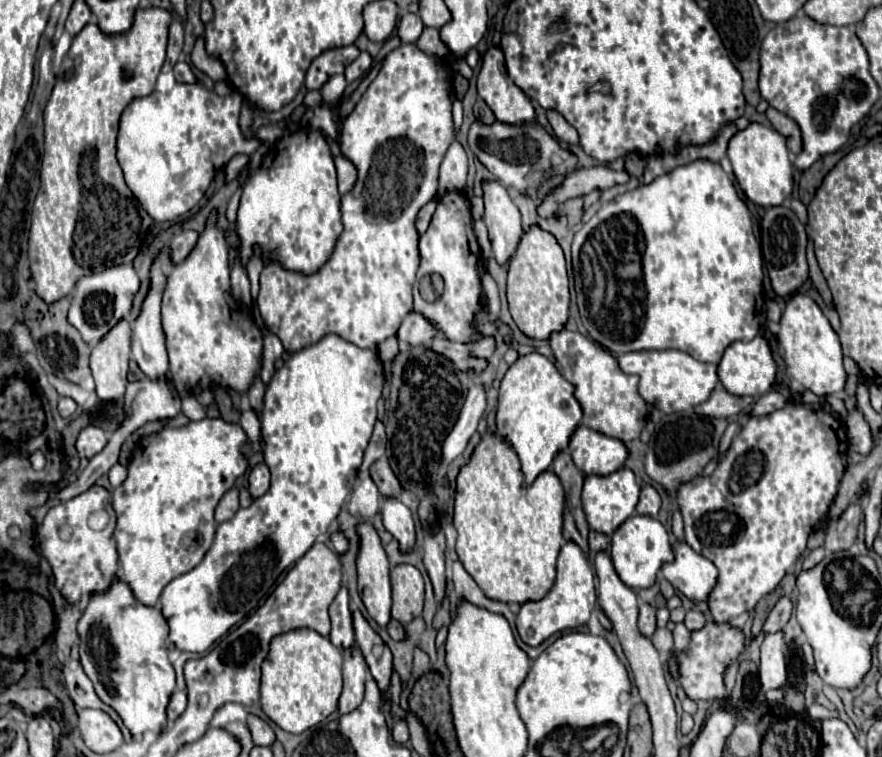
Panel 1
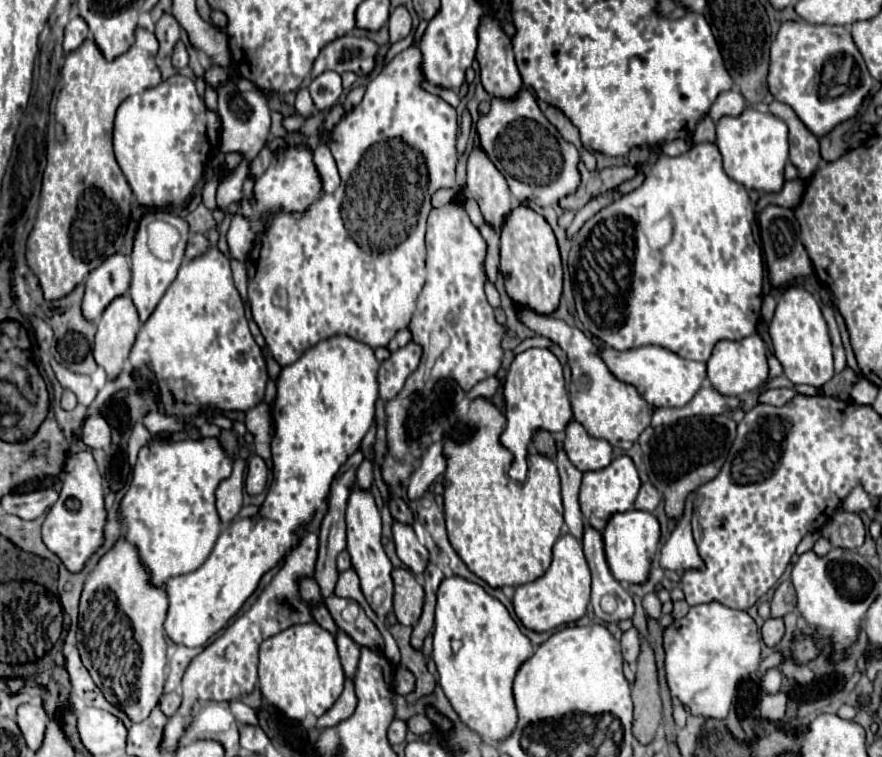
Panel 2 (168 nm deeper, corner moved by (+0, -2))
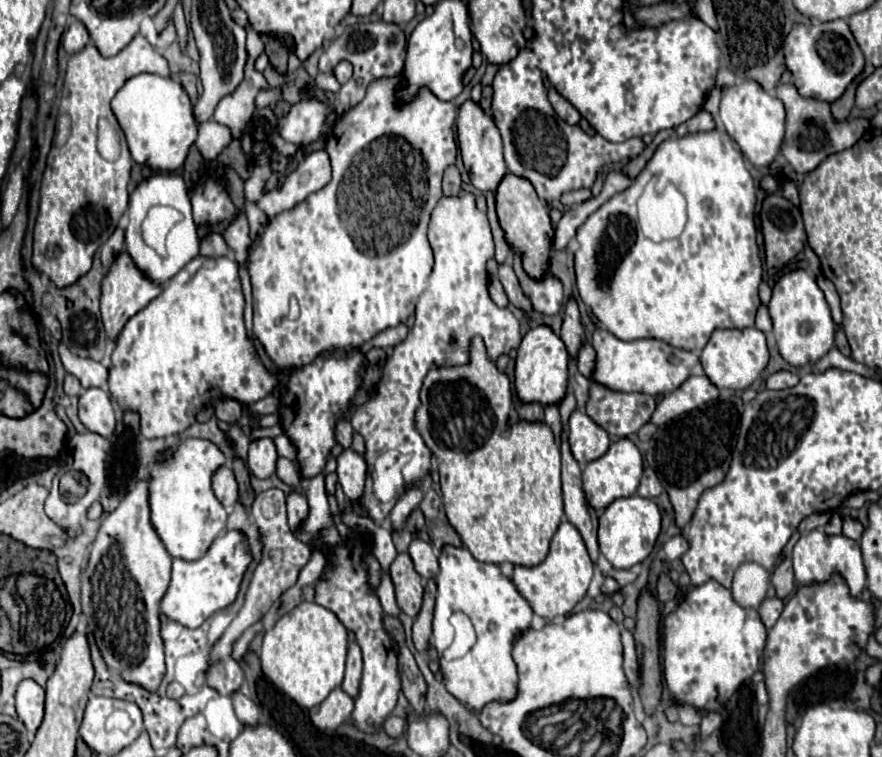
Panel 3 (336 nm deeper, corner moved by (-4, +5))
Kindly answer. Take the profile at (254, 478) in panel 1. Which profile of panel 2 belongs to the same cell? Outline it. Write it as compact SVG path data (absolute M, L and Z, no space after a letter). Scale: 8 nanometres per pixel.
M252 454L250 460L248 460L246 492L248 492L250 496L260 494L260 492L266 488L266 482L268 482L268 466L266 466L266 462L264 462L258 454Z

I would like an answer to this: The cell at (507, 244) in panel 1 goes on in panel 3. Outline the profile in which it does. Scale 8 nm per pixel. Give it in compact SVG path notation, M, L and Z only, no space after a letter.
M466 101L458 109L458 147L460 147L464 167L470 169L470 179L476 189L494 191L500 185L500 179L504 179L504 175L508 175L504 157L502 157L500 133L496 129L494 121L480 109L480 105L476 105L472 101Z

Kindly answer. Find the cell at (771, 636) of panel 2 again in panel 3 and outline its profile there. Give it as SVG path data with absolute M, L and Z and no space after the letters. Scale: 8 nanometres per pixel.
M778 597L764 599L762 605L760 605L760 609L758 609L758 613L760 613L762 623L766 625L766 629L770 629L776 623L776 619L780 619L782 611L784 611L784 601L780 601Z

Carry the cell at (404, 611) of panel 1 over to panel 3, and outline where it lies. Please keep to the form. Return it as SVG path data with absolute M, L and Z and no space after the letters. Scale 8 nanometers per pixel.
M398 553L398 557L390 565L390 577L392 577L394 587L396 587L398 607L406 615L416 617L420 607L422 607L424 585L422 585L422 577L416 573L408 553Z

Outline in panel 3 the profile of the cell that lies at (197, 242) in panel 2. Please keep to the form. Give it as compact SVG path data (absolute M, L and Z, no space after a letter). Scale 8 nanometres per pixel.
M208 233L208 235L200 241L200 255L208 255L208 257L230 255L230 247L226 245L226 241L222 239L220 233Z

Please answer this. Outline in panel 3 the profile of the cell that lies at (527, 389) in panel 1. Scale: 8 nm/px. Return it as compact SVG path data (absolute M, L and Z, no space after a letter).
M548 327L530 329L516 356L516 395L520 403L540 403L540 405L560 405L568 391L568 351L558 335Z

